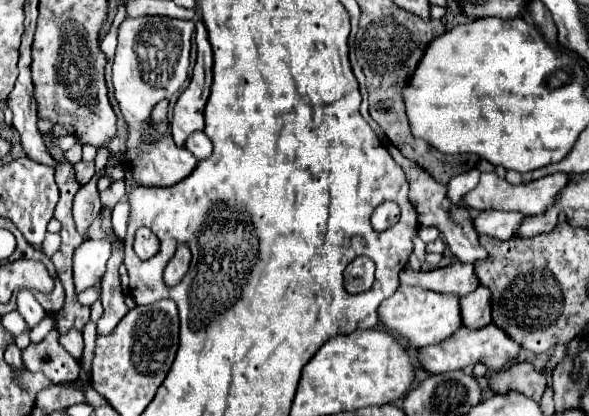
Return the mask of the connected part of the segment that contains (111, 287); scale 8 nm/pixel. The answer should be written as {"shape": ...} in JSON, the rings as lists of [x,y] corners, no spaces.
{"shape":[[[116,239],[116,243],[114,241],[110,243],[112,243],[112,257],[108,259],[108,267],[100,283],[100,301],[104,305],[104,313],[98,319],[98,333],[110,333],[118,325],[118,321],[128,313],[118,279],[118,267],[122,265],[124,259],[124,241]]]}

